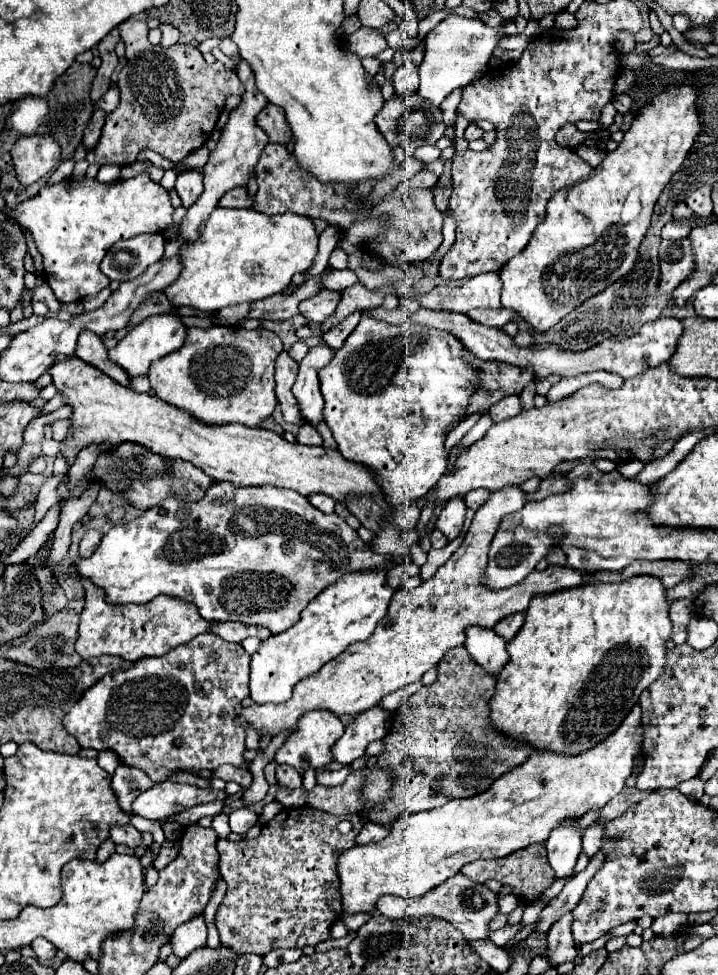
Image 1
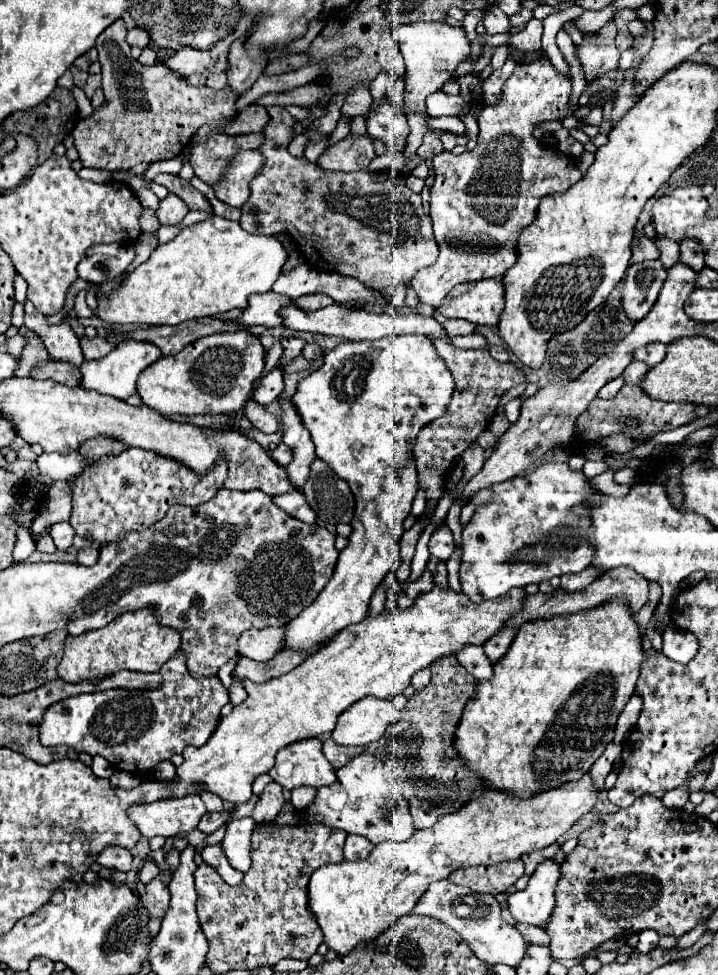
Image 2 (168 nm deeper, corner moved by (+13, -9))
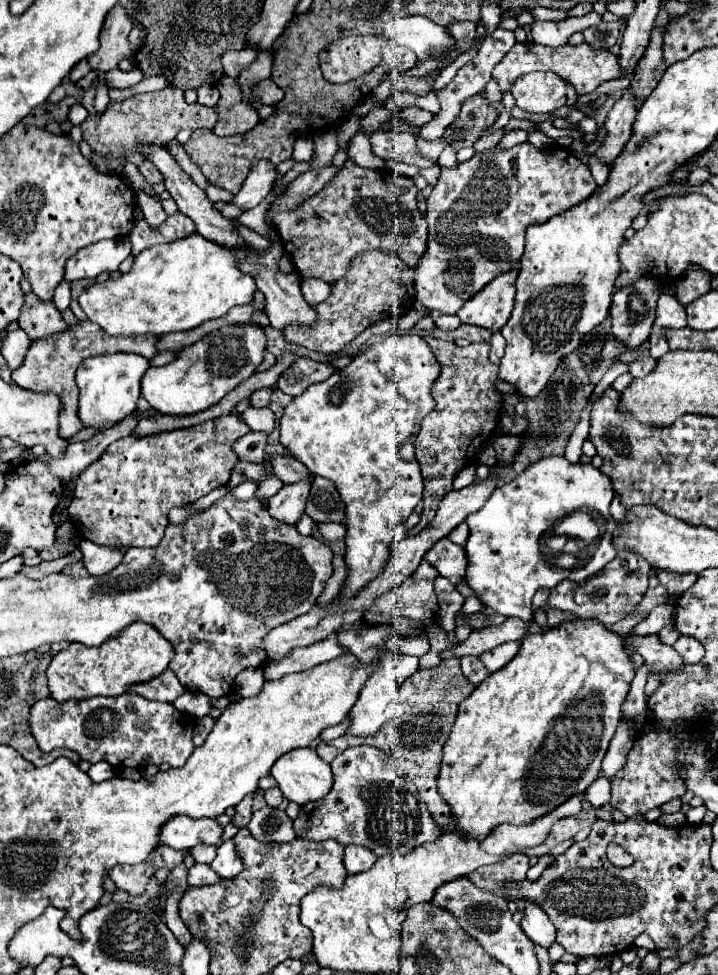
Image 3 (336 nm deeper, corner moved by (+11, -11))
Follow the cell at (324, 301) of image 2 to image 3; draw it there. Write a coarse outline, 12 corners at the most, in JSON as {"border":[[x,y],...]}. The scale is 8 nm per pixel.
{"border":[[302,279],[304,299],[312,307],[326,301],[332,285],[320,279]]}

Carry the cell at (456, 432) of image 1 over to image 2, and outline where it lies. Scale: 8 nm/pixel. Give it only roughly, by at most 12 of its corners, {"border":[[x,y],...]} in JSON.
{"border":[[418,489],[411,514],[420,517],[426,507],[426,492]]}

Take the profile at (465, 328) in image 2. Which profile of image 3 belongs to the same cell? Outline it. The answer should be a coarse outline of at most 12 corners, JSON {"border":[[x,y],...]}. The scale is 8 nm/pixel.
{"border":[[438,315],[430,317],[442,331],[454,331],[460,325],[456,315]]}

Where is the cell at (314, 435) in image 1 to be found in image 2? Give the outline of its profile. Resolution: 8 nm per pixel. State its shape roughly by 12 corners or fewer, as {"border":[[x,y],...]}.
{"border":[[284,443],[268,451],[278,465],[286,467],[292,453]]}

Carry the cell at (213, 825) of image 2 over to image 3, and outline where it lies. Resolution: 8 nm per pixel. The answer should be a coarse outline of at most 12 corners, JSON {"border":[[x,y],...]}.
{"border":[[196,845],[190,849],[196,863],[212,863],[216,847]]}

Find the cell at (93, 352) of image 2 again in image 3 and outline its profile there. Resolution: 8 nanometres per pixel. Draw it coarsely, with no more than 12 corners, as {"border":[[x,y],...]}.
{"border":[[90,321],[32,341],[12,381],[62,399],[60,435],[82,429],[74,373],[82,359],[138,353],[158,335],[108,335]]}

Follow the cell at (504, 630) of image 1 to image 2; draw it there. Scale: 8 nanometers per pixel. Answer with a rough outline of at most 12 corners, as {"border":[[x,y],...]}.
{"border":[[502,629],[482,645],[492,663],[510,649],[516,629]]}

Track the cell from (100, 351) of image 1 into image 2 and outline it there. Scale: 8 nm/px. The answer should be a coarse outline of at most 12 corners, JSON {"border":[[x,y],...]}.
{"border":[[26,301],[24,325],[44,341],[50,359],[84,363],[66,321],[50,325]]}

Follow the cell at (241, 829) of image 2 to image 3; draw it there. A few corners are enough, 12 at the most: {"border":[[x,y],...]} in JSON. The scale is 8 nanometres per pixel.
{"border":[[234,839],[218,847],[210,865],[218,875],[234,879],[244,871]]}

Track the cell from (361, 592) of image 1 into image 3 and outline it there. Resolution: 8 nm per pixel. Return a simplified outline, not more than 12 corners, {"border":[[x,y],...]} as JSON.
{"border":[[390,335],[286,405],[280,441],[346,503],[352,599],[422,499],[440,365]]}

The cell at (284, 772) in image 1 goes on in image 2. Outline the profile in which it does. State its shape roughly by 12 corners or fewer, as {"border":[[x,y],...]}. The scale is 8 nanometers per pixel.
{"border":[[266,785],[252,819],[256,823],[274,821],[284,805],[282,787]]}

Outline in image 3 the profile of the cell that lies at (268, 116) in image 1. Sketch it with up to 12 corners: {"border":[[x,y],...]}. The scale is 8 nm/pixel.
{"border":[[236,79],[218,83],[220,137],[246,133],[260,123],[252,103],[234,89]]}

